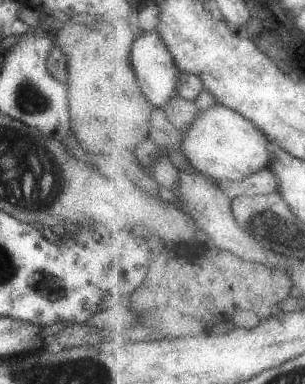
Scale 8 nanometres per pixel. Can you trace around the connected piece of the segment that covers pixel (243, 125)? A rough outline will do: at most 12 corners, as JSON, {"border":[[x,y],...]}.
{"border":[[218,101],[182,149],[221,183],[271,167],[272,139]]}

